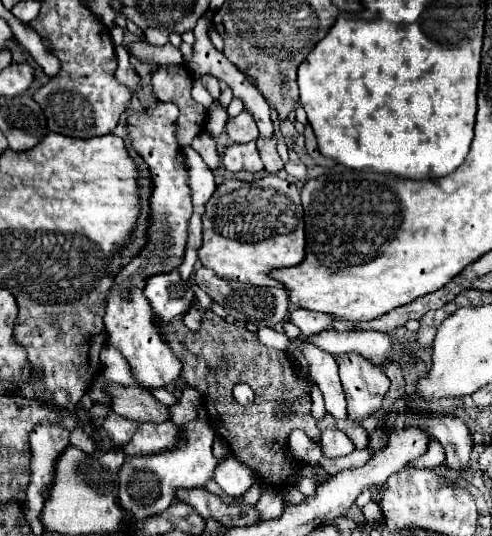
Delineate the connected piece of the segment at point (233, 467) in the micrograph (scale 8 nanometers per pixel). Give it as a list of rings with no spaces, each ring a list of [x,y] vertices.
[[[229,455],[215,469],[213,481],[217,481],[217,485],[221,485],[221,489],[227,495],[239,497],[239,495],[243,495],[257,481],[257,477],[255,477],[255,471],[247,469],[243,463],[239,463],[239,459],[235,459],[233,455]]]

